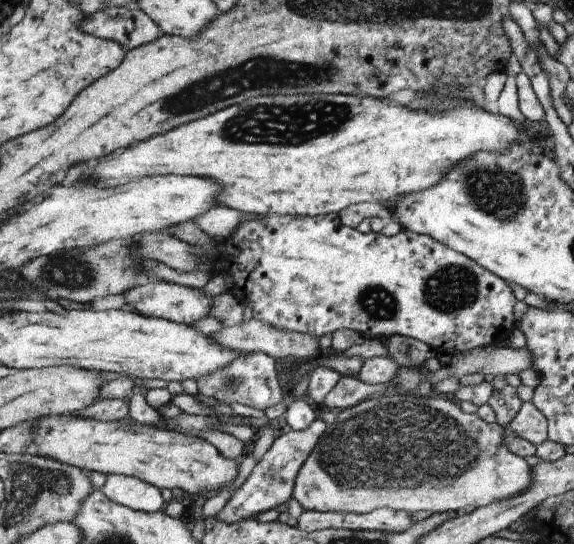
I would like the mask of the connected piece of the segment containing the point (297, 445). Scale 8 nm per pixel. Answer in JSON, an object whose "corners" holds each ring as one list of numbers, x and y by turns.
{"corners":[[319,418,314,419,304,429,290,430,282,435,276,434,273,443,256,462,248,477,245,477,242,485,239,485,237,490,231,493,225,506,214,517,218,521,233,524,240,520,253,518,267,509,274,509,280,503,286,503,292,496,293,483,300,466,304,463,314,445,318,443,325,427,325,423]]}

